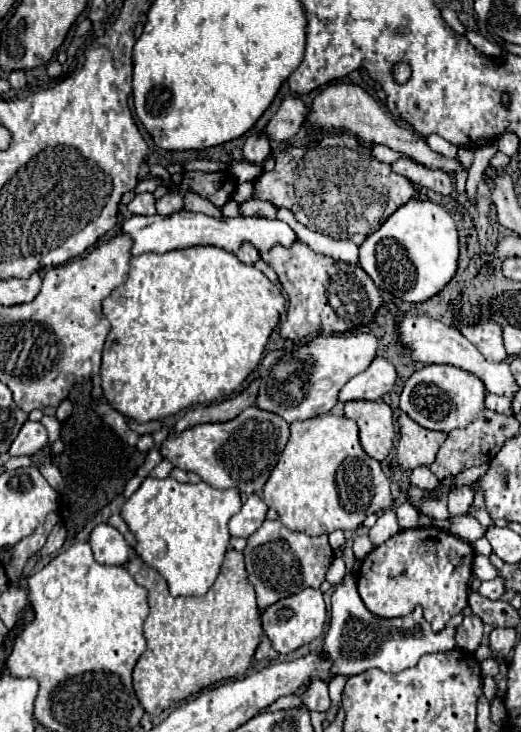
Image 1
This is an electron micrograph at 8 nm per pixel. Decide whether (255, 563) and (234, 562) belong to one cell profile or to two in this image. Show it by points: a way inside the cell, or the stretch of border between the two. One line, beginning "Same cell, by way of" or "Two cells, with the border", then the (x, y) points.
Two cells, with the border (243, 552), (245, 556), (247, 575), (249, 575), (250, 582), (254, 585), (257, 596), (258, 608), (260, 609), (261, 613)

